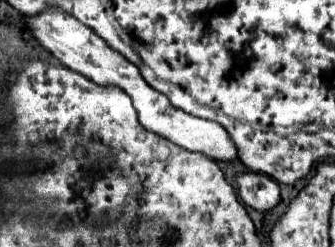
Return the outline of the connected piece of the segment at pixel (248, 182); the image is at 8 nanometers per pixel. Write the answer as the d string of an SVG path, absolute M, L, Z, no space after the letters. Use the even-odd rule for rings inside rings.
M246 173L236 179L238 181L238 193L240 199L256 209L256 211L270 211L280 203L280 189L278 183L272 181L266 175Z

